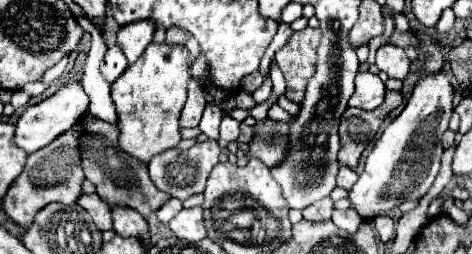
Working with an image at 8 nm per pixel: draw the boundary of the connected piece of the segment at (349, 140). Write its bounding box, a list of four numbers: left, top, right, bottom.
[339,91,403,169]

